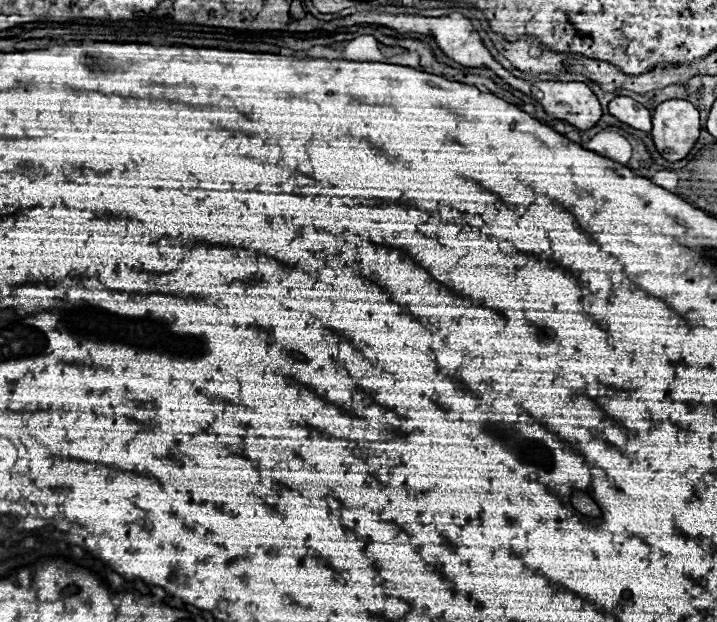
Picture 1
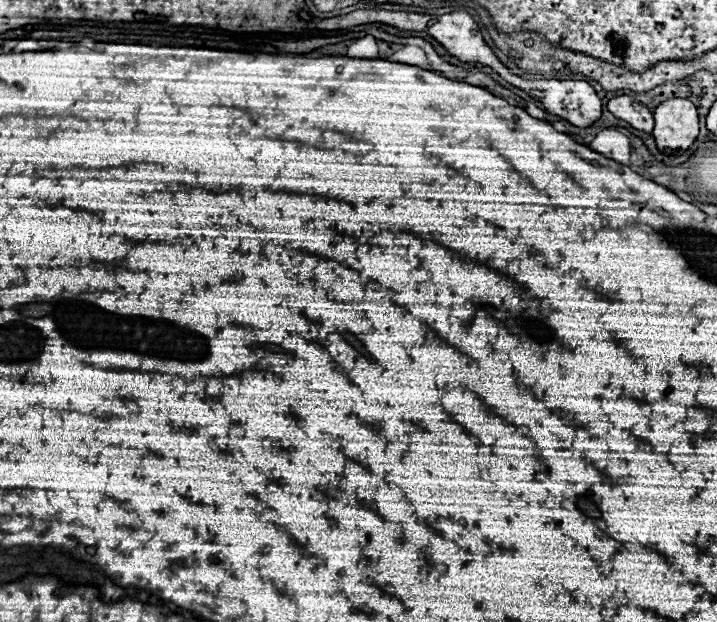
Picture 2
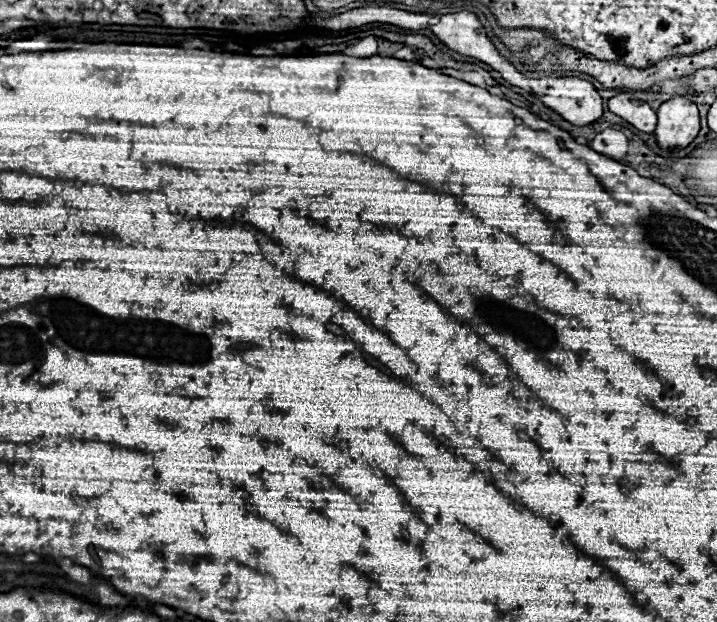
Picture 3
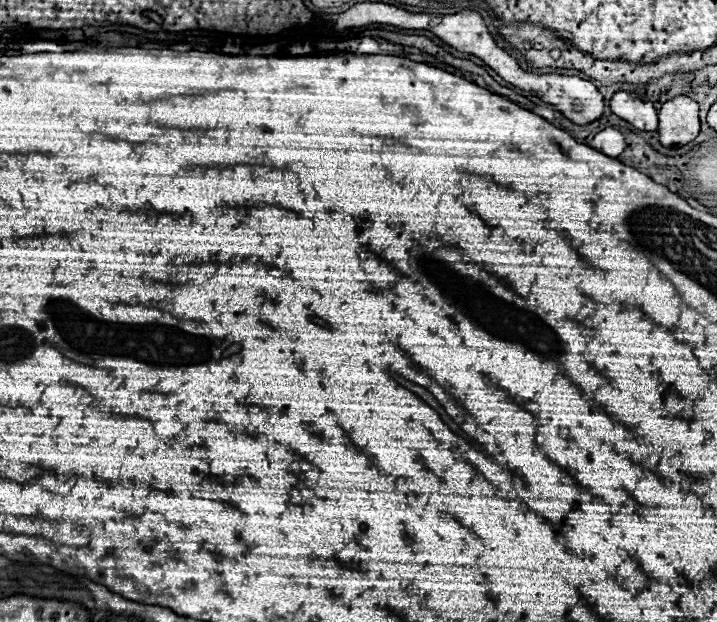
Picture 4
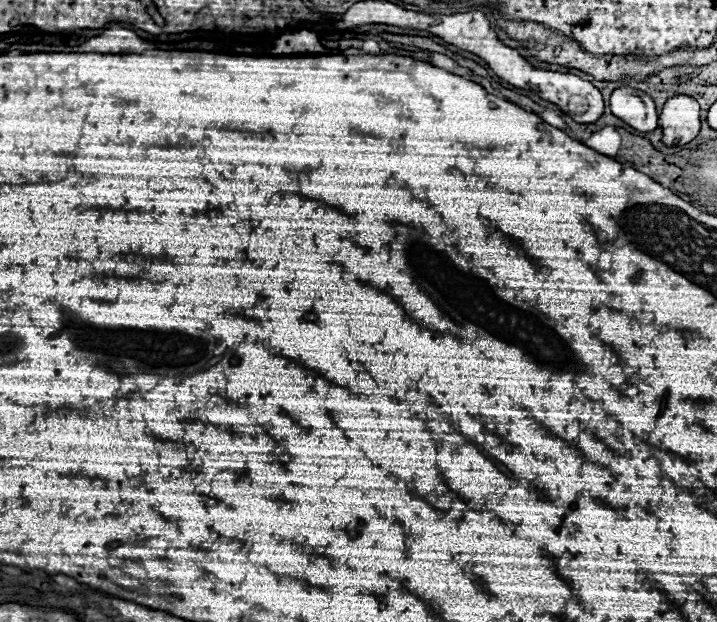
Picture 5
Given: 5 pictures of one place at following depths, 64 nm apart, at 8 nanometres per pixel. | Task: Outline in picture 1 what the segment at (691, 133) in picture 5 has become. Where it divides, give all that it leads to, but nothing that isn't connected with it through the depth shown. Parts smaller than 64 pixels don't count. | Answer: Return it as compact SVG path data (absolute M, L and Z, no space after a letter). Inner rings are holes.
M666 100L652 116L652 138L668 162L682 160L700 134L698 110L688 100Z

